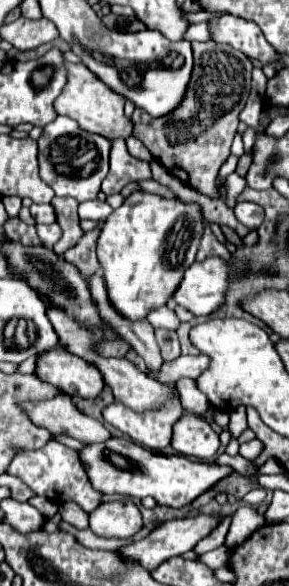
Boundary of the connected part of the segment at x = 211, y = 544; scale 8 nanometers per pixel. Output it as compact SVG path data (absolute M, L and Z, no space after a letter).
M229 514L229 516L223 516L223 522L219 524L219 528L215 528L203 542L199 542L199 546L195 546L193 552L195 552L197 556L201 556L201 554L205 554L205 552L209 552L209 550L215 550L215 548L219 548L219 546L225 546L225 536L227 536L231 518L233 518L231 514Z

